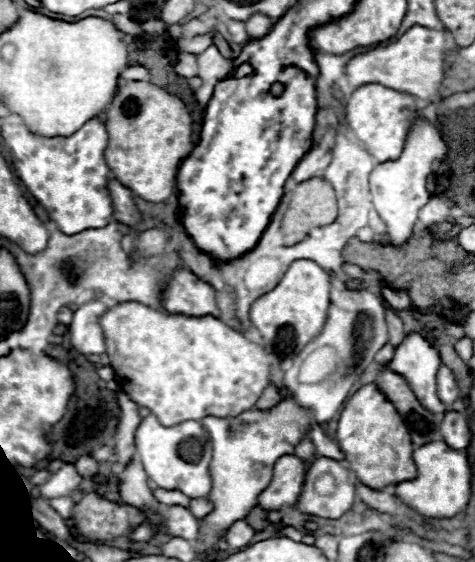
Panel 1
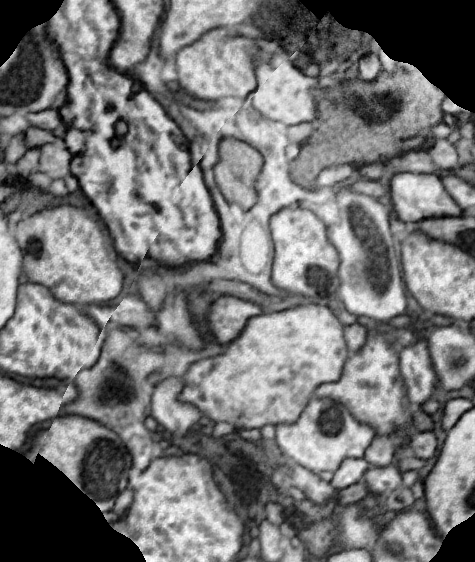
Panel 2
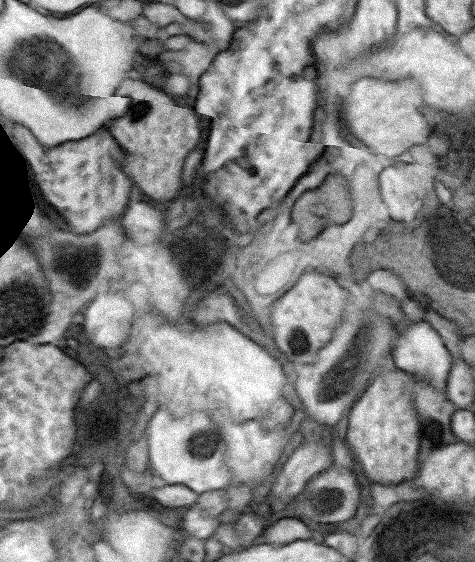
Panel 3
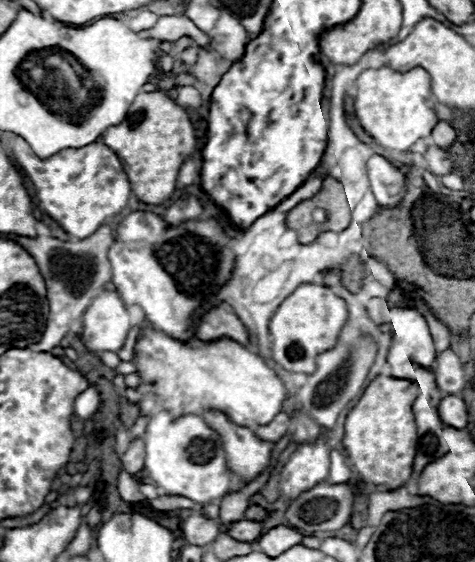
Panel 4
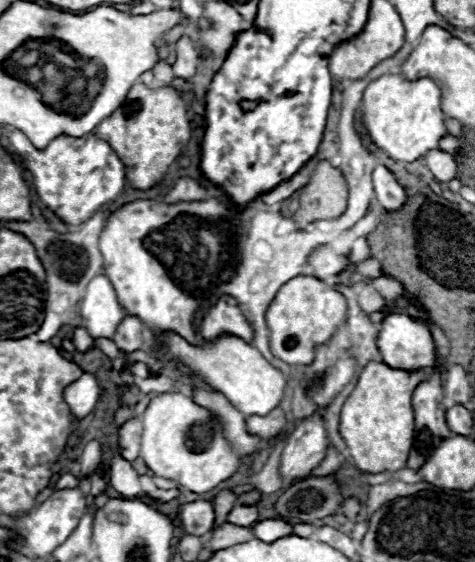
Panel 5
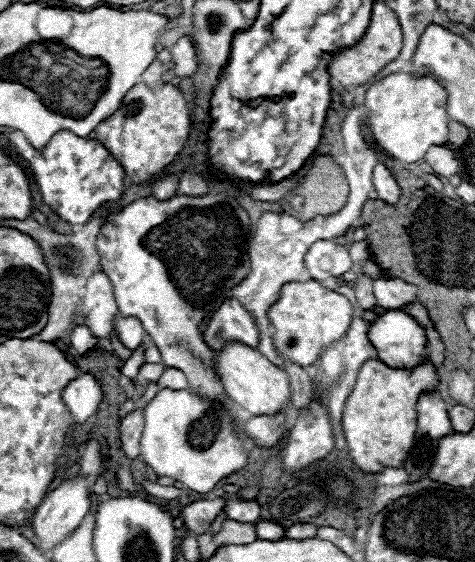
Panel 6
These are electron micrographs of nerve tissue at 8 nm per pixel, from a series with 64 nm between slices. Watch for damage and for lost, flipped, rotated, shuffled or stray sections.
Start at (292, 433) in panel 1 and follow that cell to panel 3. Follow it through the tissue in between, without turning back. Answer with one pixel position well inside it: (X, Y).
(253, 453)

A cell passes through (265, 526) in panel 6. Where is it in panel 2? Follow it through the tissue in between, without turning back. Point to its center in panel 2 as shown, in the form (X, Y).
(456, 409)

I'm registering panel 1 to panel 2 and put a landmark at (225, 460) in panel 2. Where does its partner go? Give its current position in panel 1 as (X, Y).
(91, 396)

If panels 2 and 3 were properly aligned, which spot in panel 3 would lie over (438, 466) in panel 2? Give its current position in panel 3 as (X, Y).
(241, 557)

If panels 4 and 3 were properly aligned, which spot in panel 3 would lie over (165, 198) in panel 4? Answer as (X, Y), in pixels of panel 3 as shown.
(169, 190)

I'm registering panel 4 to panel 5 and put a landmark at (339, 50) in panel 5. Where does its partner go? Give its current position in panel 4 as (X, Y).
(334, 40)

